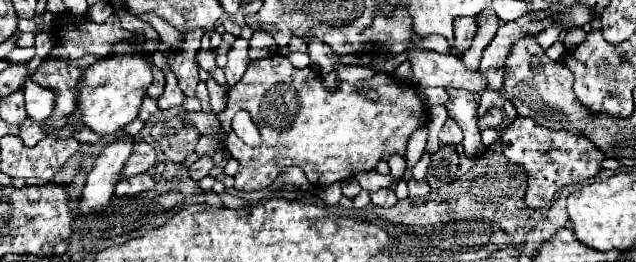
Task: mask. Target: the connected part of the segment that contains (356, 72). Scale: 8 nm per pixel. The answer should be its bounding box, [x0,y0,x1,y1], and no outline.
[334,57,376,83]

